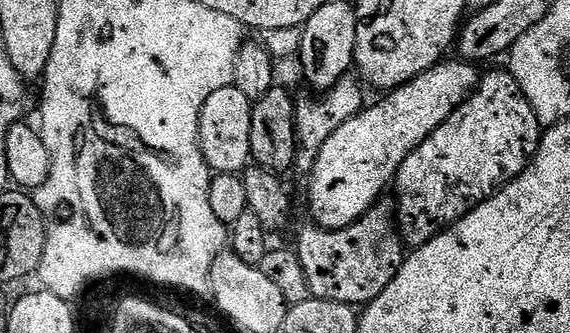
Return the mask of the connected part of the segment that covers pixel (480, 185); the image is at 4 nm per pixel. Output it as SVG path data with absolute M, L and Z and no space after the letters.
M511 71L492 72L477 83L473 93L460 107L455 108L400 164L396 173L394 189L398 201L398 224L402 236L409 245L419 246L444 231L450 224L461 220L472 208L488 200L506 184L511 184L522 175L532 162L536 149L540 147L542 125L536 116L532 103L524 97L520 84Z

